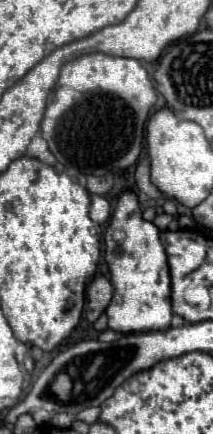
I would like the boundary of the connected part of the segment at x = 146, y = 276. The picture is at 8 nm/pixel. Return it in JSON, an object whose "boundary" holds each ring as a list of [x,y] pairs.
{"boundary":[[[124,192],[118,200],[114,216],[104,234],[104,260],[110,270],[110,282],[114,286],[114,296],[108,314],[108,328],[122,334],[138,332],[160,332],[170,328],[172,306],[170,306],[170,272],[166,262],[166,252],[160,242],[160,230],[142,220],[142,210],[136,194]]]}

